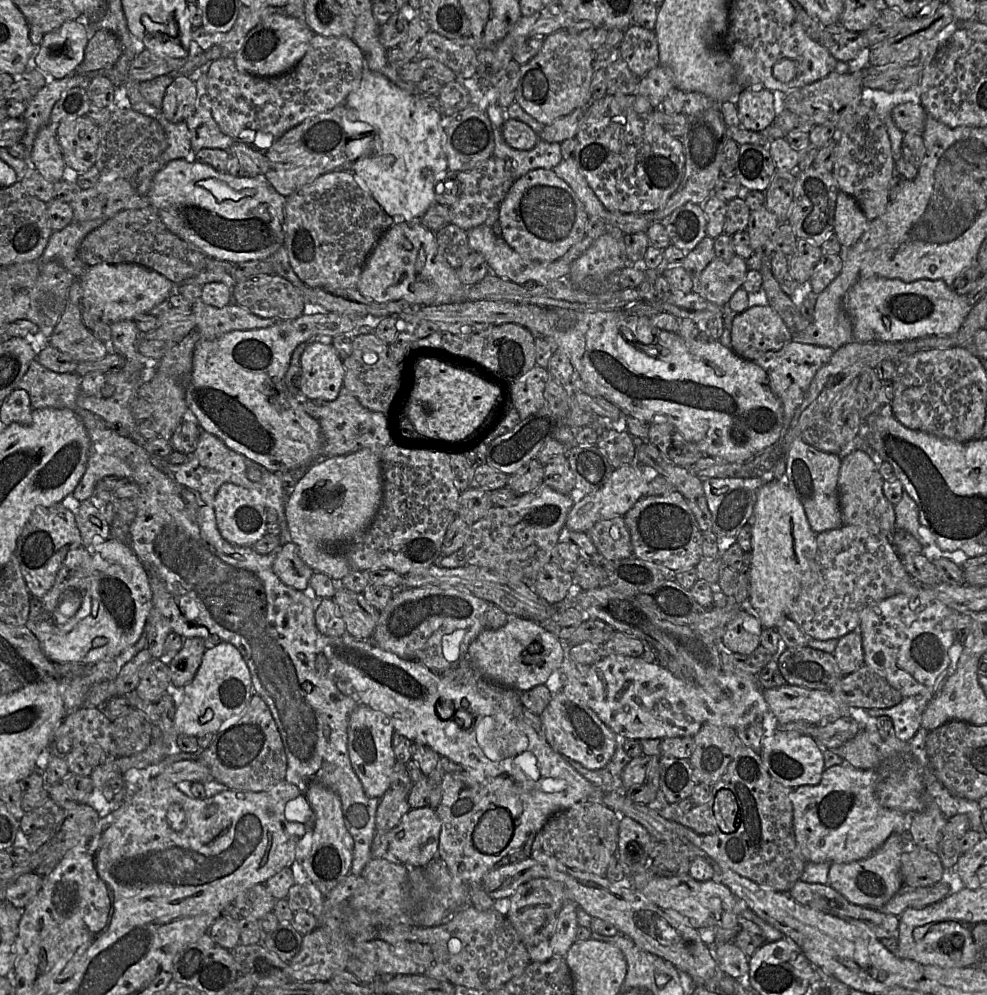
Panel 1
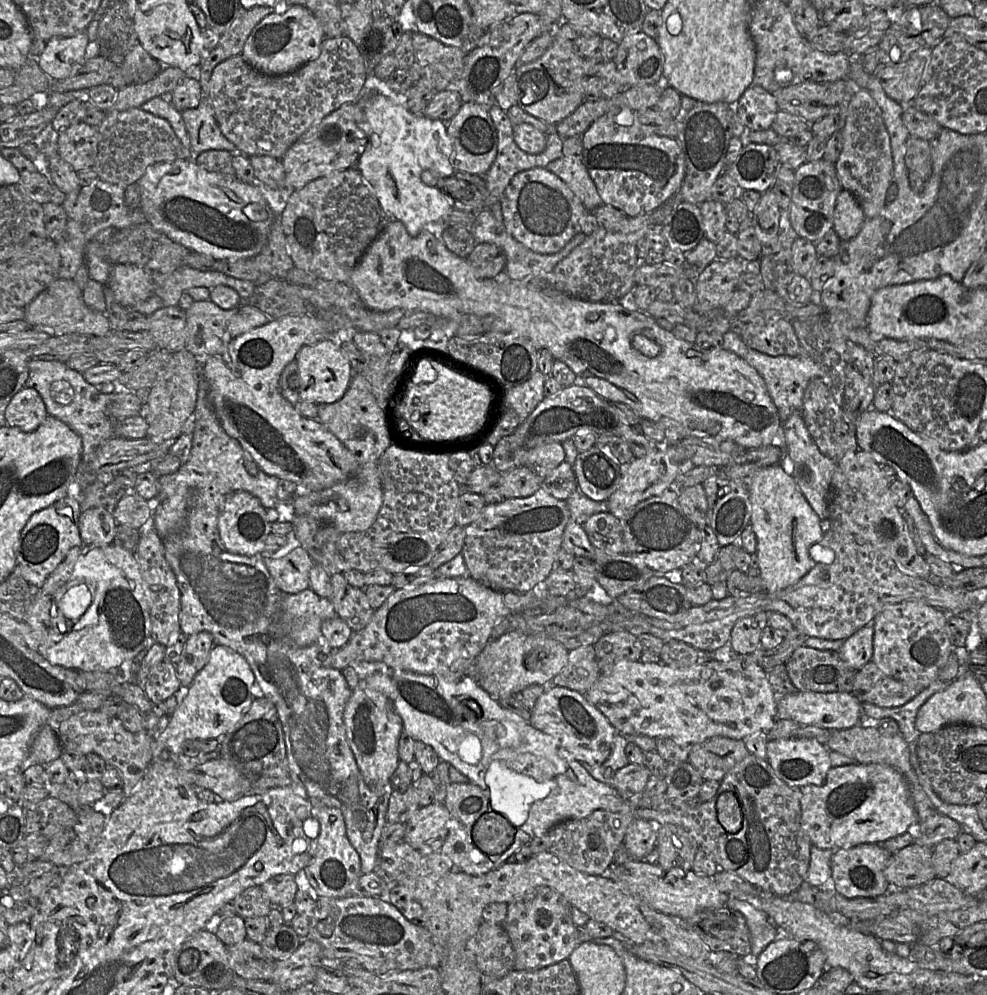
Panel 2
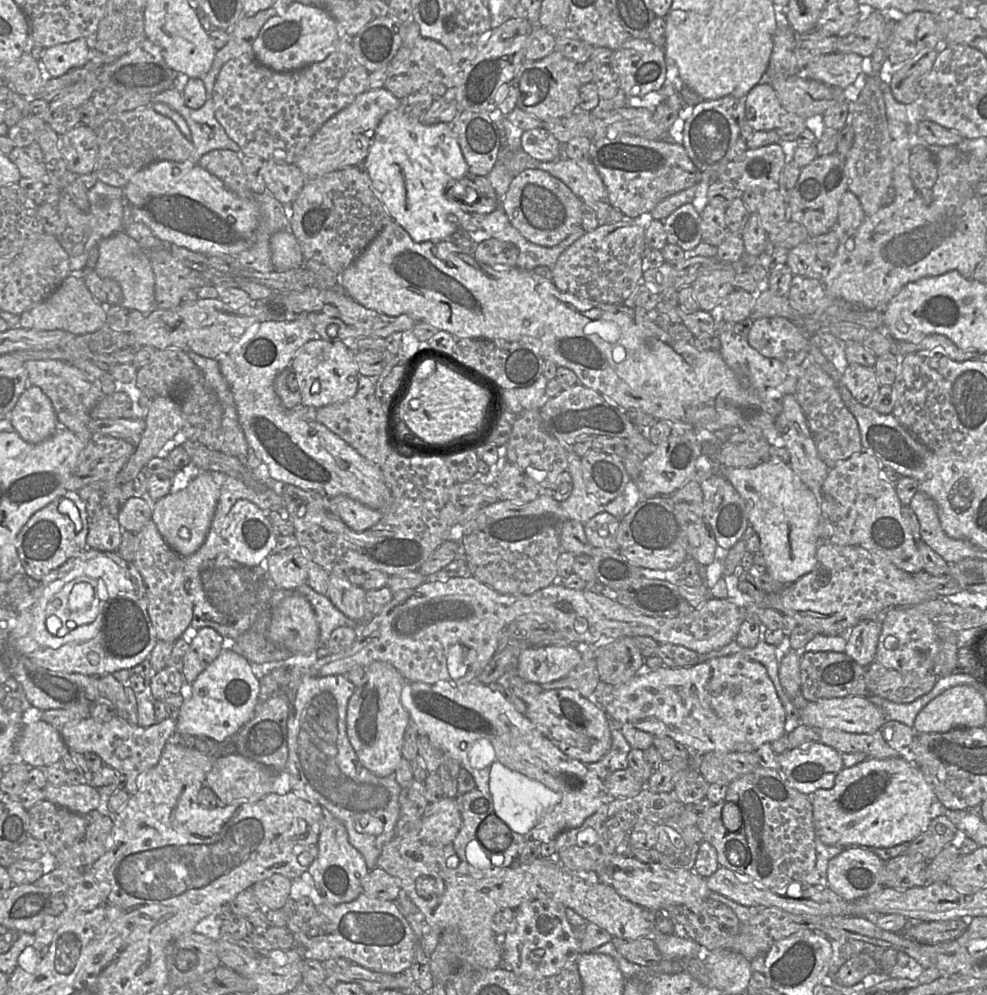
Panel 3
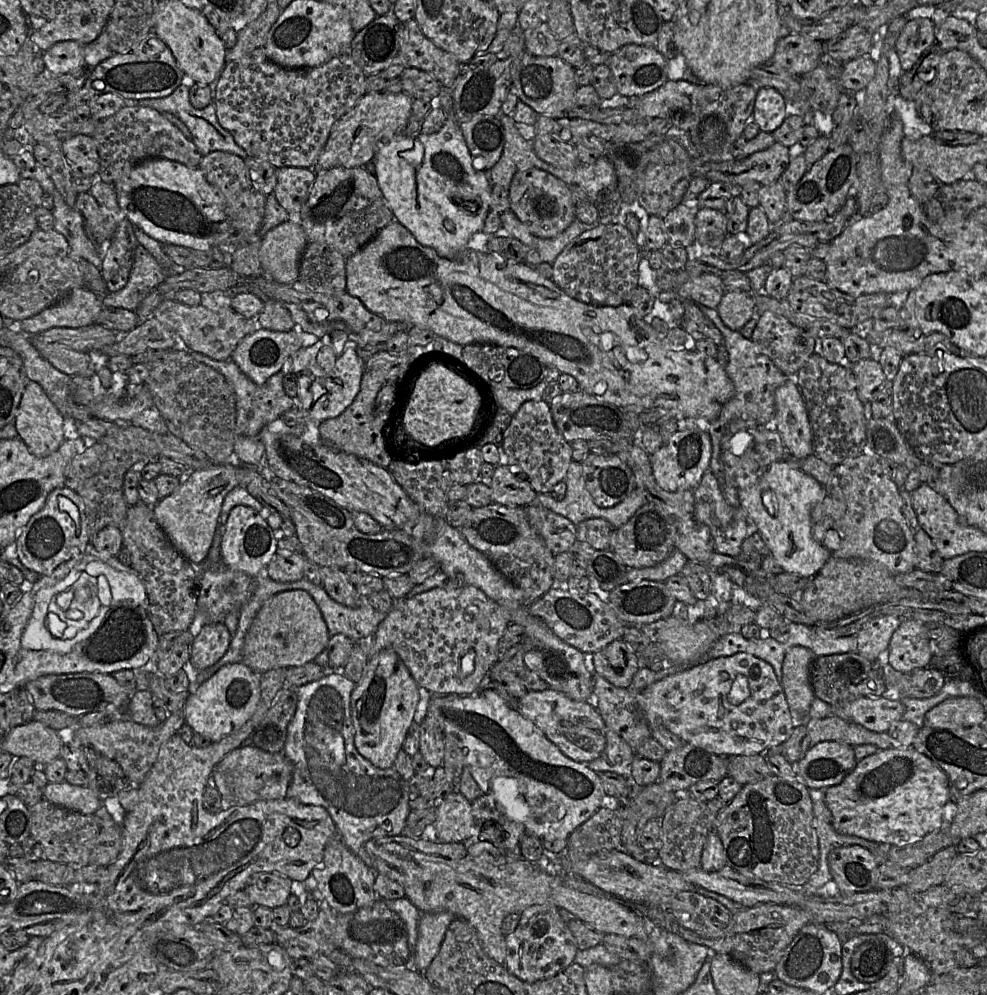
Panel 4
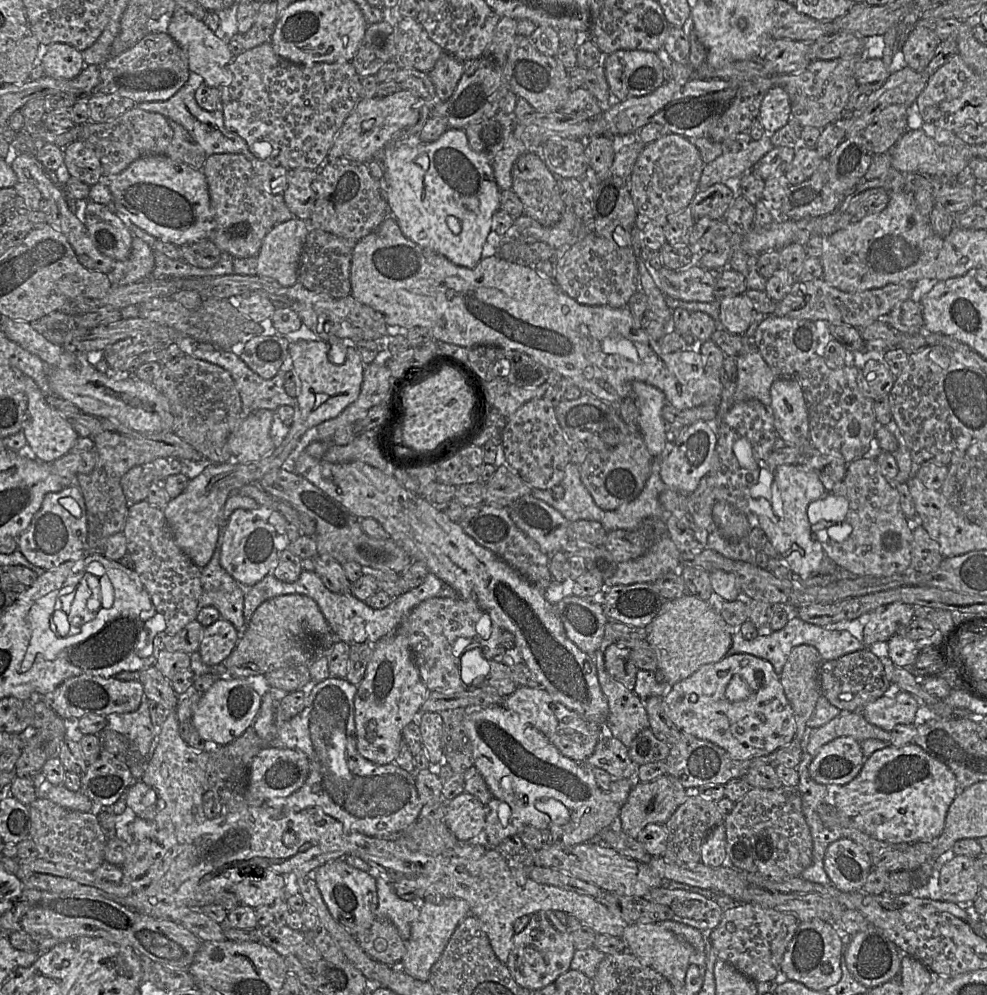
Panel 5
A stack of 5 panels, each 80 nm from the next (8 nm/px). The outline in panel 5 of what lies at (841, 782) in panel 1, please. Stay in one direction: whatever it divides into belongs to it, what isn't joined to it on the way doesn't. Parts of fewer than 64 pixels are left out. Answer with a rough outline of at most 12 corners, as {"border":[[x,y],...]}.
{"border":[[911,743],[866,758],[835,796],[854,828],[932,842],[958,794]]}

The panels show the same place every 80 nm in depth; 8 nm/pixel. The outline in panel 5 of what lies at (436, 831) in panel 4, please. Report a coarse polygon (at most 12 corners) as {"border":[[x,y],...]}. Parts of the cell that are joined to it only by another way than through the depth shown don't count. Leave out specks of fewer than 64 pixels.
{"border":[[463,792],[448,802],[443,821],[459,841],[475,841],[486,807]]}

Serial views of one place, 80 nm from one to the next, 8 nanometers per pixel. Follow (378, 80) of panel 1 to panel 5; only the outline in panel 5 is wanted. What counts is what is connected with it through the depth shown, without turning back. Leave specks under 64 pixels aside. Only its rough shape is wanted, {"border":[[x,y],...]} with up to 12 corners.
{"border":[[464,129],[385,150],[402,233],[476,267],[500,209]]}

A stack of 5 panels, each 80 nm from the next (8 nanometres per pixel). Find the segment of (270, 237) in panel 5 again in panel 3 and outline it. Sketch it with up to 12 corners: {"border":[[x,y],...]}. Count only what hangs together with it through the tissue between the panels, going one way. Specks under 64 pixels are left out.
{"border":[[289,229],[270,247],[275,270],[302,267],[301,247]]}

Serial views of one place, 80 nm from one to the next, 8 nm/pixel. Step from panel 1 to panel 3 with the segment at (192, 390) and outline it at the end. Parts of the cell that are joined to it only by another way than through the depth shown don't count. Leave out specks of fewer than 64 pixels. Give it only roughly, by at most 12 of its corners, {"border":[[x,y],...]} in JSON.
{"border":[[307,319],[260,321],[220,371],[273,479],[384,510],[390,489],[276,377],[318,338]]}

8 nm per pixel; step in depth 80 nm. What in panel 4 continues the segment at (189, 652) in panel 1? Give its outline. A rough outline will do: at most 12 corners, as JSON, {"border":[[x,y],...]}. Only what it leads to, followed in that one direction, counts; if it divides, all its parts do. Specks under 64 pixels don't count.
{"border":[[224,622],[204,625],[190,645],[189,664],[211,667],[231,638]]}

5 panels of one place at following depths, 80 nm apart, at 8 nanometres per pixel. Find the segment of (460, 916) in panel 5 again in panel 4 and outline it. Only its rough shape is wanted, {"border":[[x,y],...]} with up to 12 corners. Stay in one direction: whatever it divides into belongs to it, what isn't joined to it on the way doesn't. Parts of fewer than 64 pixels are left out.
{"border":[[451,912],[422,913],[415,967],[424,973],[455,919]]}

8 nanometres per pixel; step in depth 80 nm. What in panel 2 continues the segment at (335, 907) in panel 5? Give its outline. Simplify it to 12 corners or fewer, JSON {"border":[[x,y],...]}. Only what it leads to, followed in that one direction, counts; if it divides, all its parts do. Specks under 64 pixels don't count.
{"border":[[309,799],[320,832],[305,868],[320,897],[344,898],[362,875],[340,809]]}

